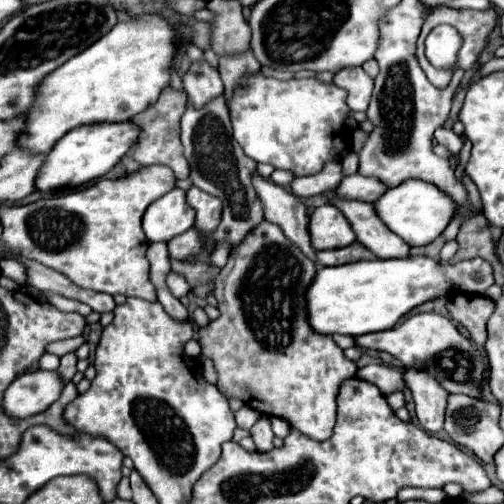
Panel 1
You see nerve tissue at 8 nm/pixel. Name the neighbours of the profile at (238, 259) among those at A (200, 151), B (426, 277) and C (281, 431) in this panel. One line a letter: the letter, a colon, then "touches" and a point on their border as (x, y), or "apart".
A: touches (247, 235)
B: touches (307, 308)
C: touches (283, 419)

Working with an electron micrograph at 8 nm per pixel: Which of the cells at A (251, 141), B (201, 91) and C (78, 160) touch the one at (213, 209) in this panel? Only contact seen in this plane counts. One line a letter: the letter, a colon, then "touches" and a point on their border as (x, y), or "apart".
A: apart
B: apart
C: apart

